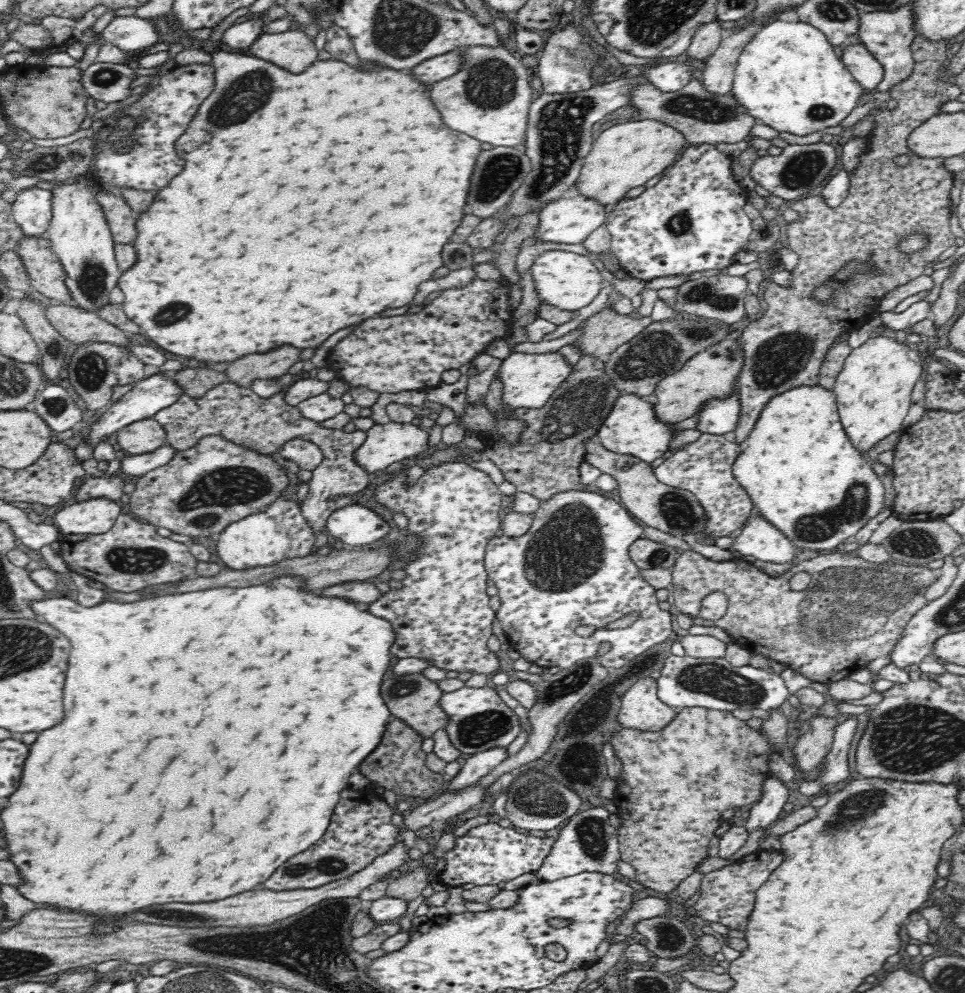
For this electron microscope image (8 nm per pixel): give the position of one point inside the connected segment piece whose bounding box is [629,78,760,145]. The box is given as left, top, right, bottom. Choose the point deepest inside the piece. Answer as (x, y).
(702, 117)

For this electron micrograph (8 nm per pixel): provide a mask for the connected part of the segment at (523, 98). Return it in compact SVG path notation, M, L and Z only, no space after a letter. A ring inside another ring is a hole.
M466 46L457 48L454 52L462 55L462 64L458 72L433 83L430 89L430 98L432 98L434 106L440 110L444 124L450 126L452 130L464 132L480 142L488 142L495 147L522 147L530 104L533 101L532 87L530 87L530 77L533 71L525 67L521 56L510 54L504 47Z

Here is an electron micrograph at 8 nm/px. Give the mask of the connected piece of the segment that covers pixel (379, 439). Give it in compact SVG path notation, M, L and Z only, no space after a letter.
M391 421L389 424L375 424L367 431L366 441L357 451L354 451L354 463L362 465L362 469L366 469L366 473L385 470L392 464L413 459L433 449L428 448L429 436L427 430L421 426L414 426L412 423L399 424Z

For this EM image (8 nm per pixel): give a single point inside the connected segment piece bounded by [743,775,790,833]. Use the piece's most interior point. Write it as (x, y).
(775, 794)

